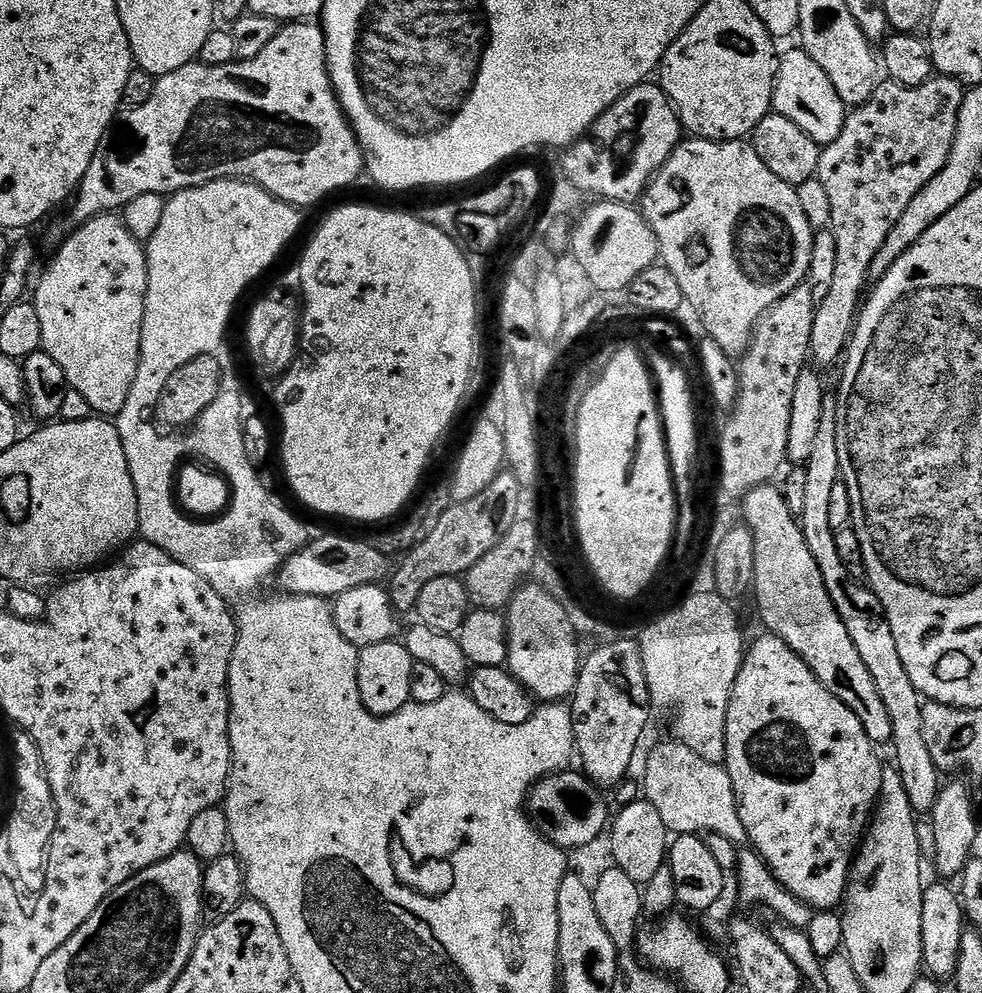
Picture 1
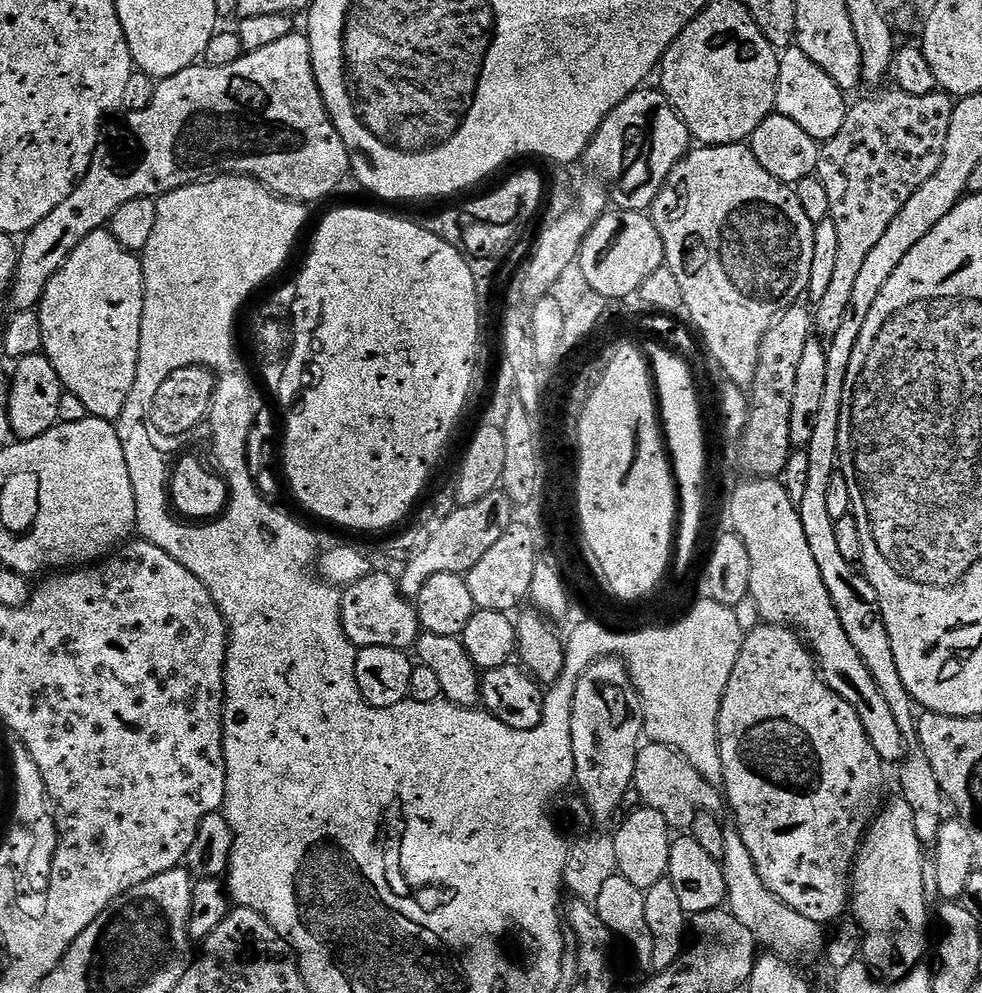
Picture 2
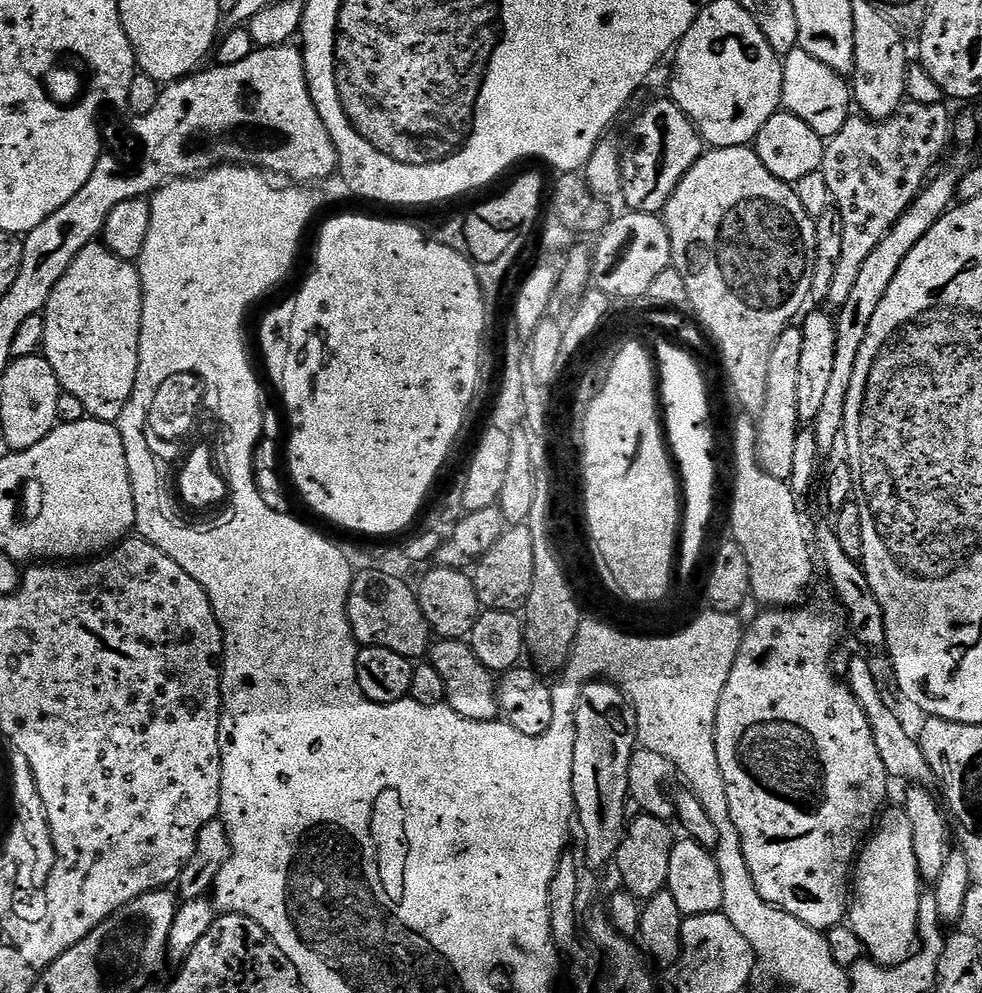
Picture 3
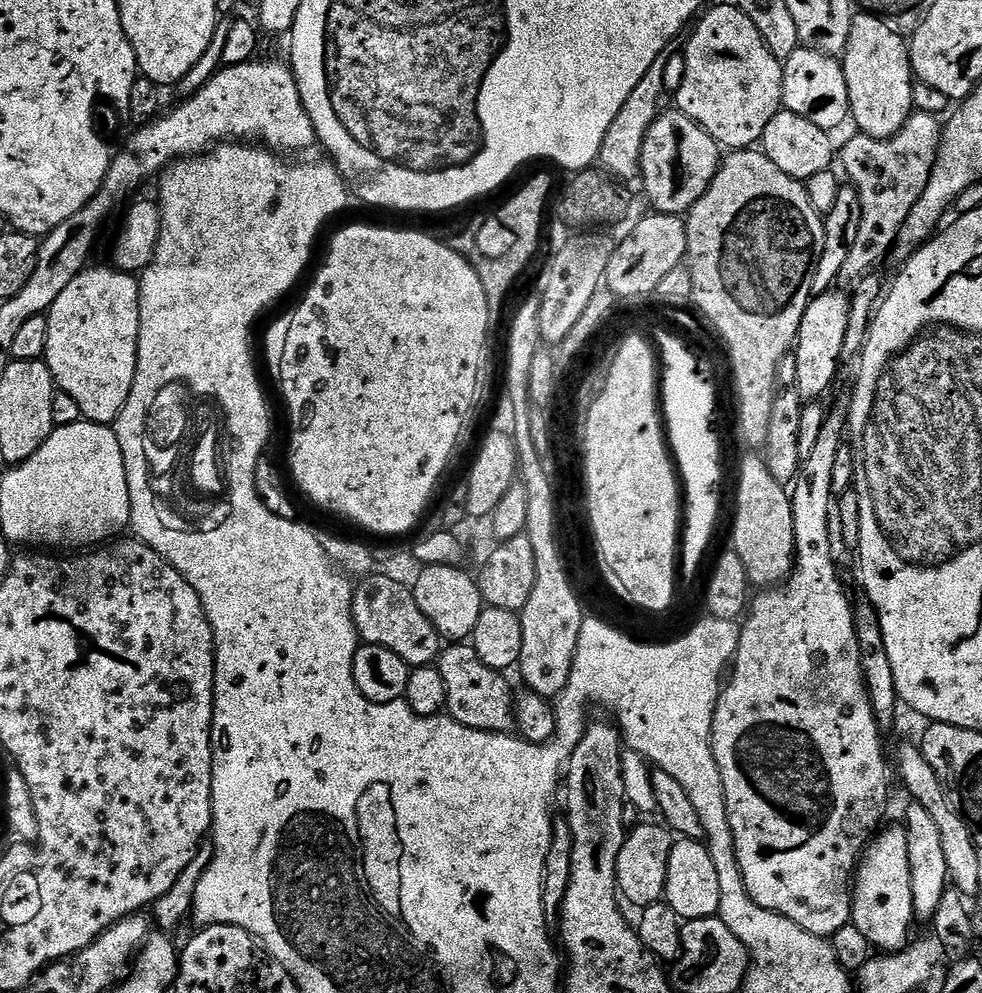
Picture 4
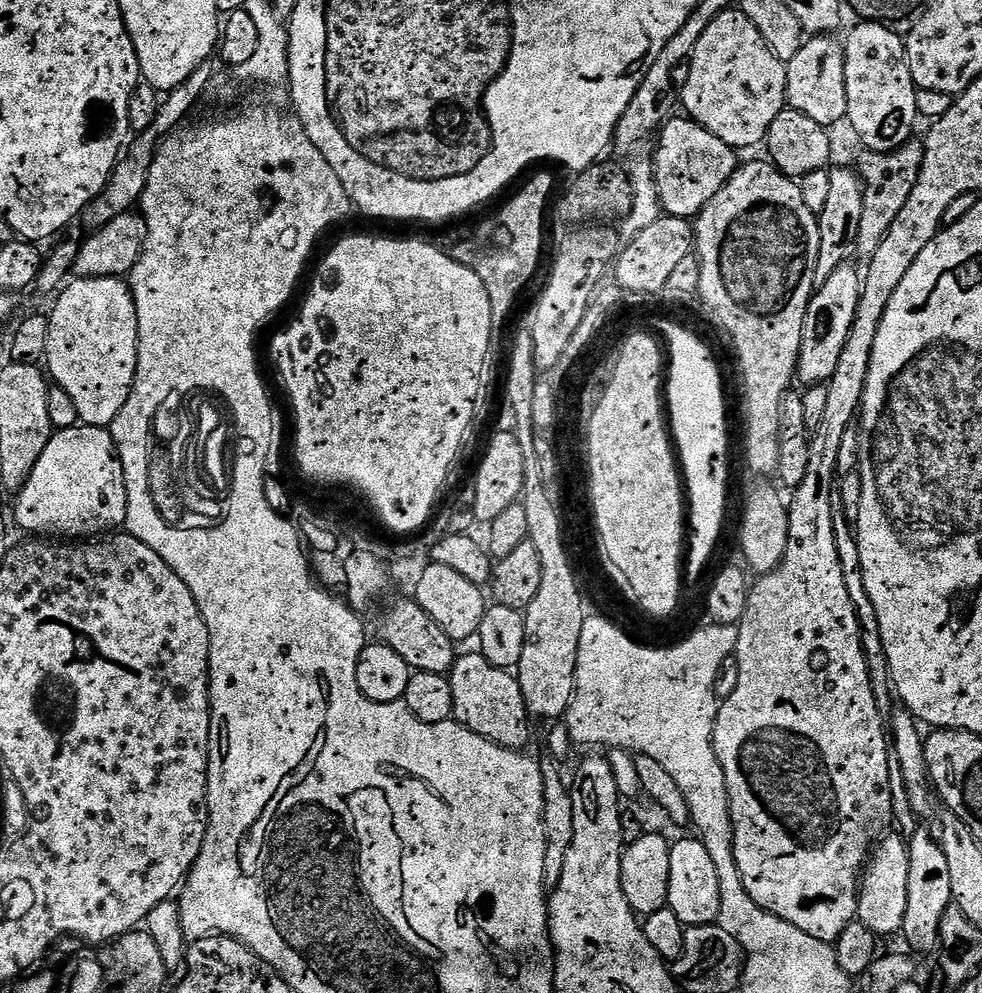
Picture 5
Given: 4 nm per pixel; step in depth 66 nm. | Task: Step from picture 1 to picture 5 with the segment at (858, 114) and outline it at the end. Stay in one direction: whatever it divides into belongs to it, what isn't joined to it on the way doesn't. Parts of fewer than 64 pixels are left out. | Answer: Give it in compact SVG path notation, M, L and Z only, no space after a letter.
M912 138L908 143L888 153L861 151L858 171L860 181L864 184L864 205L862 206L862 230L858 230L856 252L871 258L874 250L882 246L882 238L886 238L886 230L894 226L894 218L898 218L902 206L910 198L910 190L914 190L914 182L918 182L918 174L922 170L924 145L919 139Z

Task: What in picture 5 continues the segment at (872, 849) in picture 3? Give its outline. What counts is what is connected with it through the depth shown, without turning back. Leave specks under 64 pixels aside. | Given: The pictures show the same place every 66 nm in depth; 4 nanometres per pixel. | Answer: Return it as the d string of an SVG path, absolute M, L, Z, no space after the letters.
M888 834L875 845L862 873L856 910L858 920L877 937L897 935L906 914L906 878L910 875L908 845L899 834Z

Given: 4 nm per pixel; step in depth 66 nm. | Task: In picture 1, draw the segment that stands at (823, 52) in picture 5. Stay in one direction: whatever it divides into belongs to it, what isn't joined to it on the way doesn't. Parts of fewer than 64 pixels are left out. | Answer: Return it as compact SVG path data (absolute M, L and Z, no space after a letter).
M802 50L785 51L781 55L772 106L779 115L790 118L794 126L810 134L810 138L814 138L814 142L821 146L834 142L834 138L842 134L846 105L842 98L838 98L838 90L830 86L826 70L822 70L822 66L818 66L818 62L814 62L814 58L810 58Z

